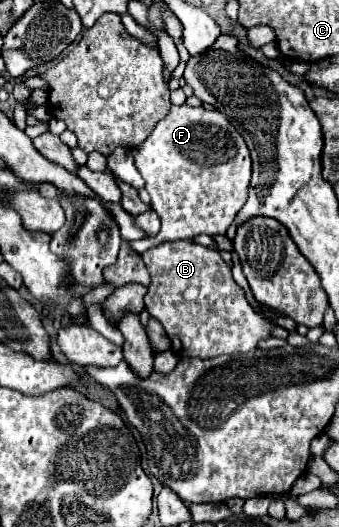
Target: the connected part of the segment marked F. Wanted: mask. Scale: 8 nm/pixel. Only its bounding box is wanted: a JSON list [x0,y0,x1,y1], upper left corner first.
[131,105,251,251]

